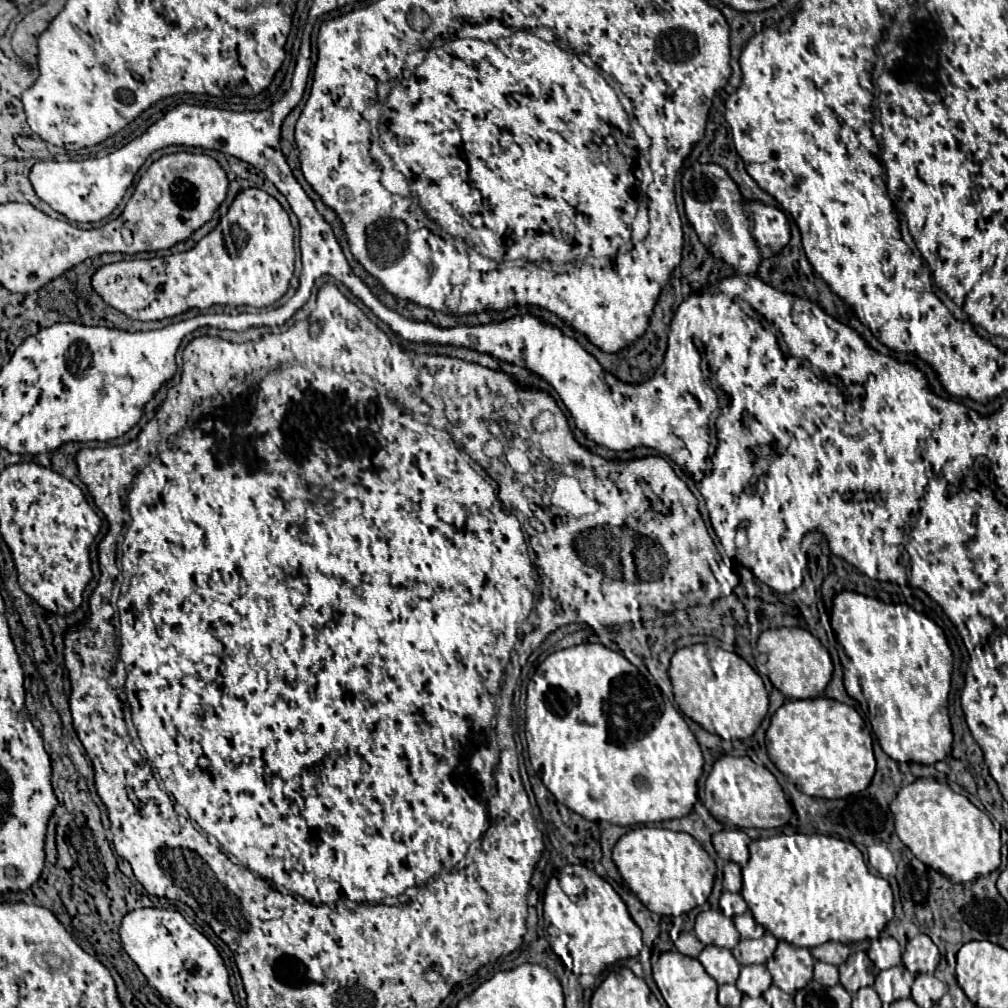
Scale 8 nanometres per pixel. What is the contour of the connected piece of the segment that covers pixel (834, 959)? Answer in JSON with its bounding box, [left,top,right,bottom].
[810,943,842,965]

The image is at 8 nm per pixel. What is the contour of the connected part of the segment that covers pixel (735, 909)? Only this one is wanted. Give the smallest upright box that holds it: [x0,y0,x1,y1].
[720,891,748,917]

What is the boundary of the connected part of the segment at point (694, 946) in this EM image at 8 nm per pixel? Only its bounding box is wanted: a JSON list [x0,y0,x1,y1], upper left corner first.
[676,933,704,957]

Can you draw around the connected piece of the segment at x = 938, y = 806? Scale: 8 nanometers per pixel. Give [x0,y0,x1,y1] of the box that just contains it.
[890,778,1001,883]

